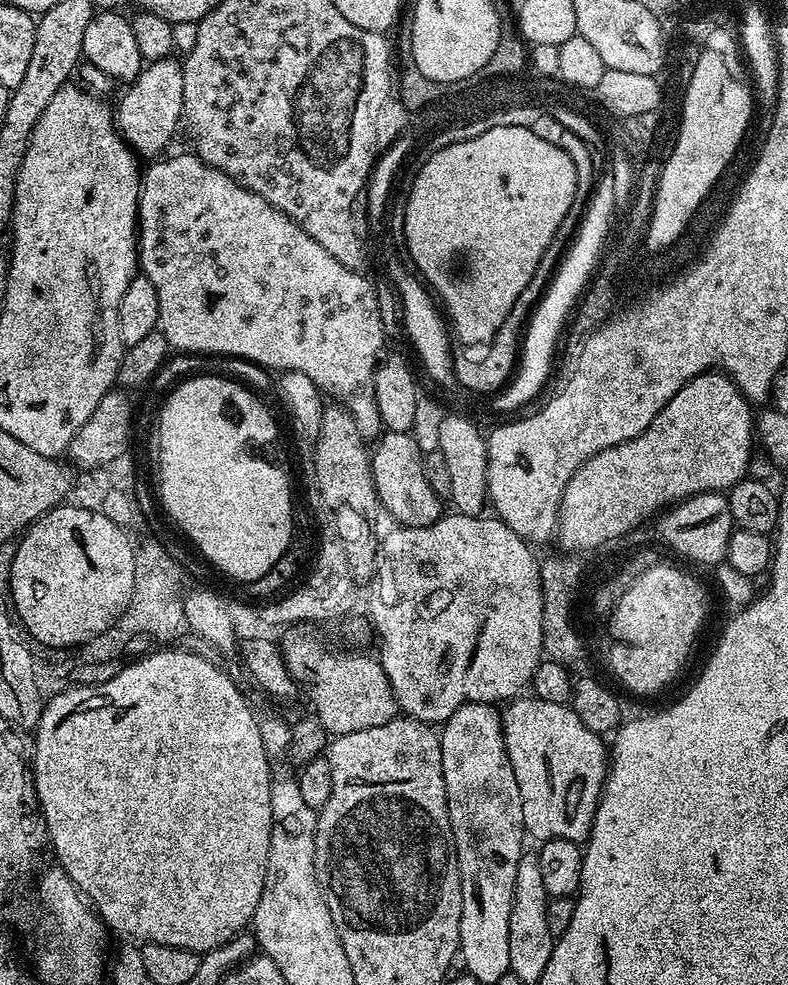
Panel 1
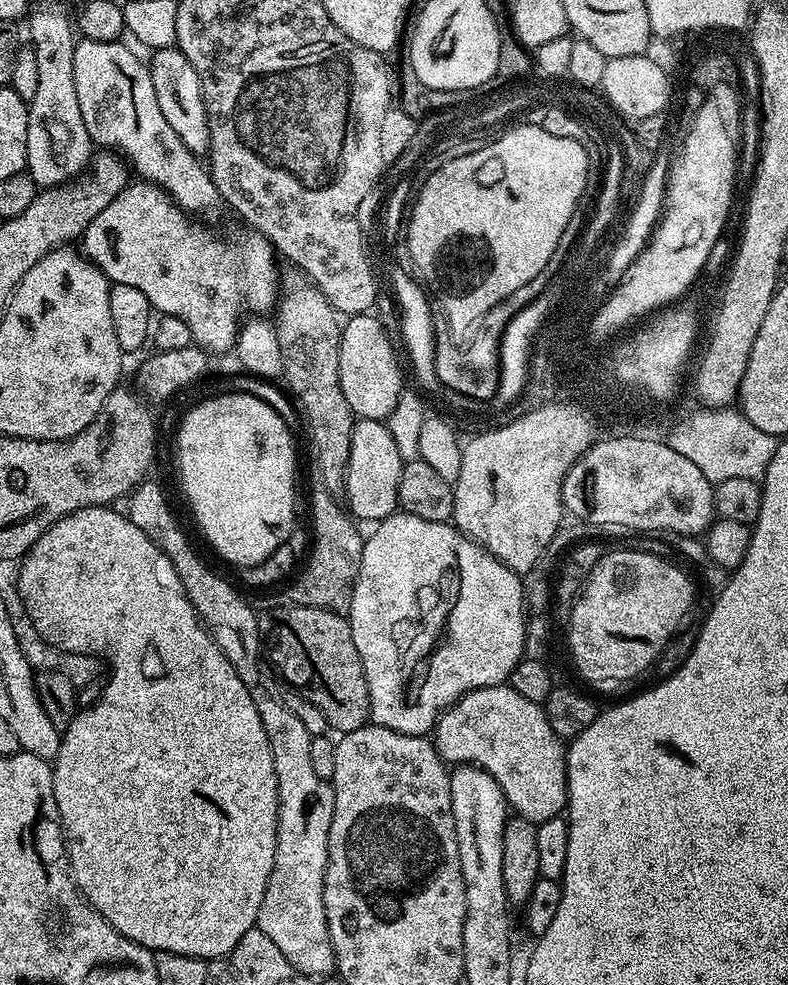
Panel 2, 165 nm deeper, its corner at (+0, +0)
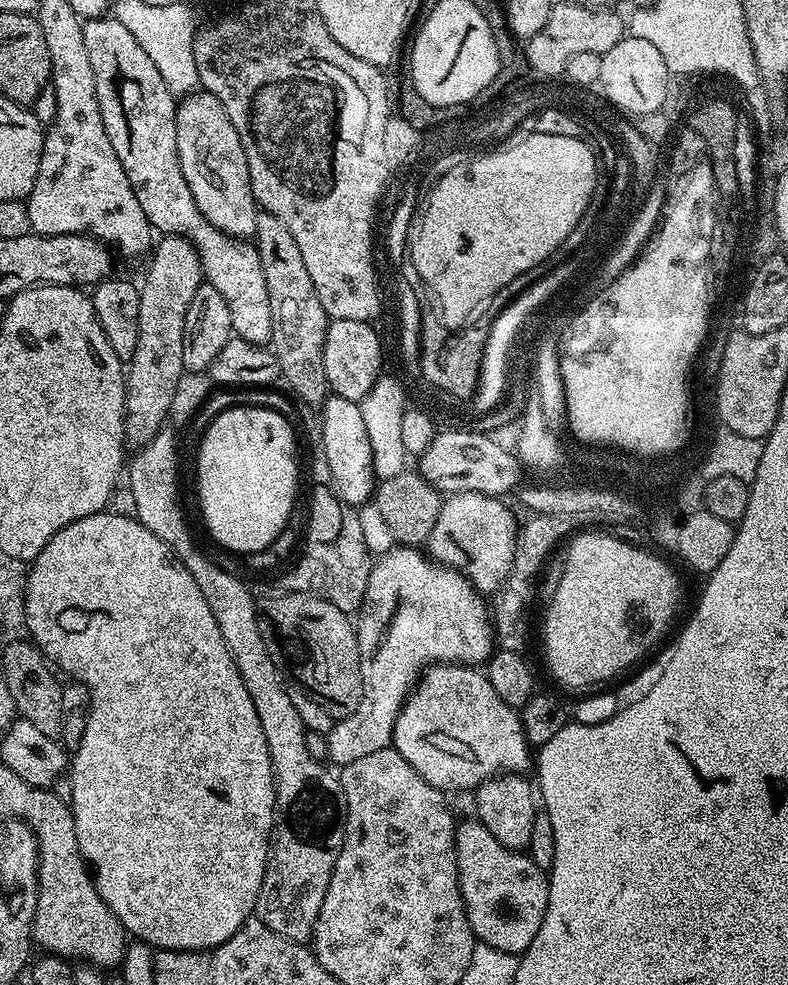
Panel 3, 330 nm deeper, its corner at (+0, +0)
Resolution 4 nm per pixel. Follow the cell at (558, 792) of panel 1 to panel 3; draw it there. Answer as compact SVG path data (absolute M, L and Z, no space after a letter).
M434 664L423 673L404 706L396 715L391 747L395 748L430 786L445 794L475 790L491 776L524 774L533 767L534 752L528 743L519 711L511 708L490 686L487 675L479 667L463 664Z

